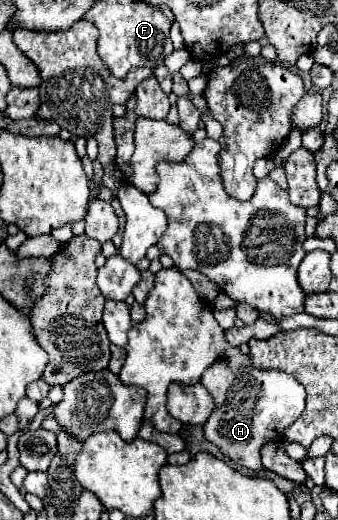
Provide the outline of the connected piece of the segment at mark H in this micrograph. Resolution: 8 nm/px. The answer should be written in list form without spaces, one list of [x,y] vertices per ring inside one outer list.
[[[220,360],[220,364],[212,364],[212,368],[204,372],[200,384],[206,386],[216,400],[216,408],[204,424],[206,440],[218,446],[220,452],[238,466],[256,472],[262,470],[260,448],[268,442],[282,442],[284,430],[302,414],[306,402],[306,390],[302,384],[282,370],[250,368],[246,376],[232,372],[228,364]]]

